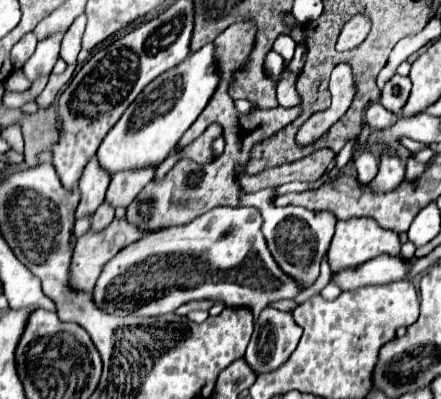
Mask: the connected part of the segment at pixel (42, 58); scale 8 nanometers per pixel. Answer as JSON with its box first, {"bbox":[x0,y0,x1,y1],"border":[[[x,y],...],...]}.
{"bbox":[23,32,65,80],"border":[[[57,32],[57,34],[51,34],[49,38],[37,42],[35,54],[23,66],[23,74],[29,80],[35,80],[35,78],[49,74],[53,70],[57,58],[59,58],[59,48],[61,48],[63,36],[65,36],[65,32]]]}

